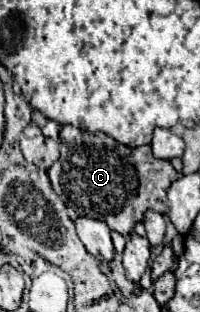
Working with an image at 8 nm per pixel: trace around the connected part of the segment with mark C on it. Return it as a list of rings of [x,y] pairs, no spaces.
[[[62,126],[60,130],[60,164],[66,204],[78,216],[102,220],[124,236],[132,232],[132,226],[144,218],[148,208],[160,214],[168,212],[166,192],[178,178],[168,160],[154,158],[150,146],[128,148],[102,132],[86,132],[74,126]]]

